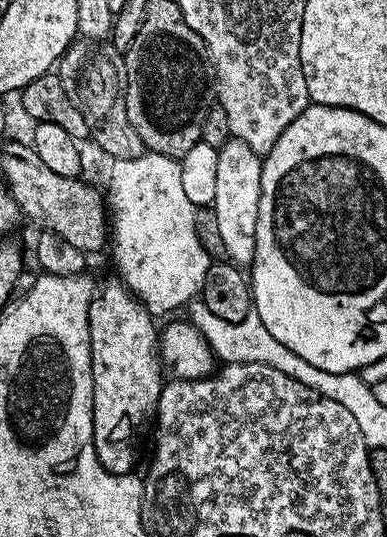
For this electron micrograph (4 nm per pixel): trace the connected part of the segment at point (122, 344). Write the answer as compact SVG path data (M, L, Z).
M112 279L98 288L89 308L89 342L93 364L93 442L95 455L108 473L133 473L137 444L145 433L145 424L157 416L157 404L163 384L163 366L159 360L159 329L153 326L146 302L138 299L120 280Z

